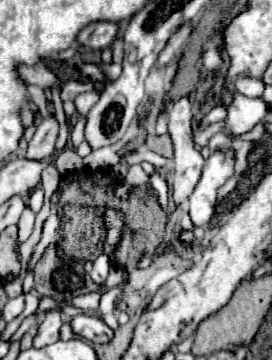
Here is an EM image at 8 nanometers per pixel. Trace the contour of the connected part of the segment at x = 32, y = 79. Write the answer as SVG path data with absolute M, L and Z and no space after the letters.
M40 61L36 63L34 67L26 67L26 65L20 65L18 67L18 75L24 83L28 85L38 85L42 89L50 89L54 83L56 83L56 75Z

